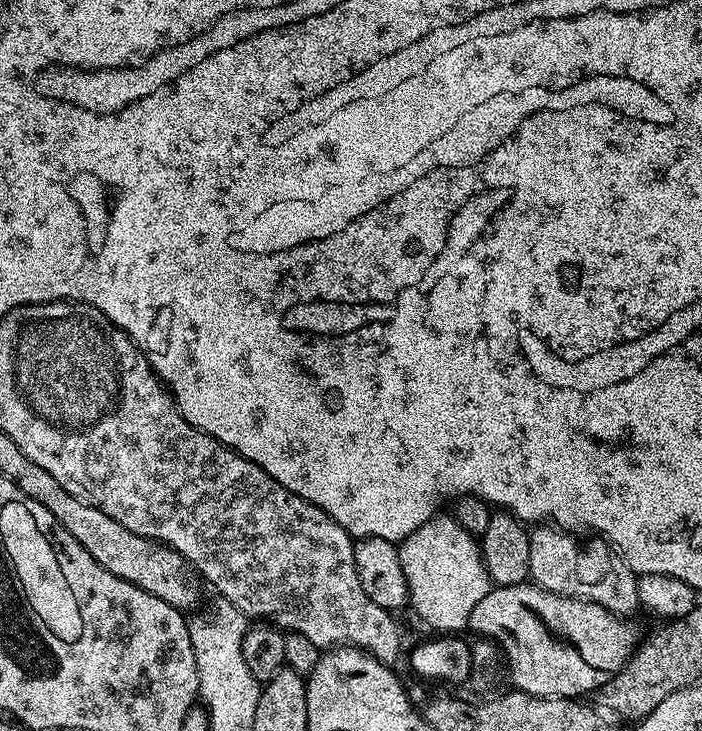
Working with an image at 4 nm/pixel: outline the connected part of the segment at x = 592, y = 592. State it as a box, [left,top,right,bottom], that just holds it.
[529,526,641,618]

